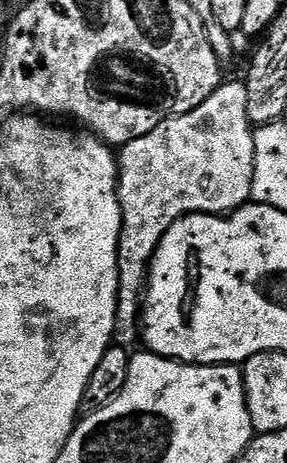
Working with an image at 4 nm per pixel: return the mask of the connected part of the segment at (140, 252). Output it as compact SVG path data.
M230 80L223 81L216 92L212 92L212 96L208 96L208 100L204 100L204 104L200 104L196 108L192 108L192 112L187 114L174 114L170 116L170 119L159 121L156 128L152 128L152 132L148 132L148 136L140 136L140 140L132 140L128 145L121 147L120 150L120 165L118 167L118 199L120 200L120 212L122 213L122 235L120 236L120 244L118 245L118 303L116 304L116 324L114 325L114 342L119 346L127 348L133 347L133 342L136 343L140 338L140 315L142 313L142 307L144 305L144 295L146 293L146 279L150 273L150 262L154 259L154 253L156 248L160 244L160 240L164 236L164 232L168 232L168 228L172 228L172 224L176 220L180 220L184 216L189 214L221 214L223 216L230 213L231 210L238 210L241 206L247 205L251 201L250 193L252 192L252 184L254 183L254 130L252 129L252 123L248 116L248 92L246 91L245 81L238 80L238 82L230 82Z

